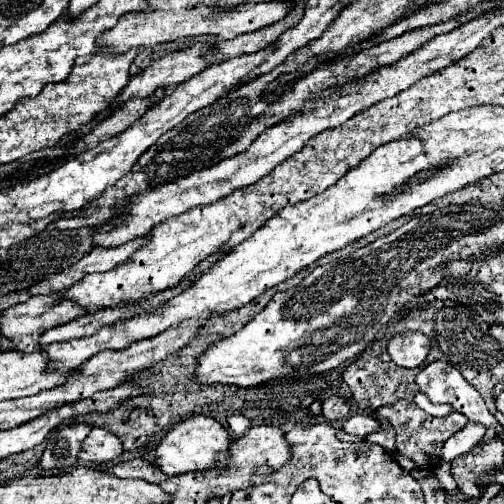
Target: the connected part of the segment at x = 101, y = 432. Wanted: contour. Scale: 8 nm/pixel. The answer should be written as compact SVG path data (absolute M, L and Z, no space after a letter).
M93 427L91 433L83 439L81 451L79 451L79 461L85 463L107 463L113 461L123 453L123 447L119 443L119 437L111 435L107 429L97 429Z

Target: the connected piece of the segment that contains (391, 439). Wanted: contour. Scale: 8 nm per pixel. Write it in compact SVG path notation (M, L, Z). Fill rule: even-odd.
M379 419L381 423L381 429L371 433L369 437L365 437L367 441L373 441L373 443L379 443L381 447L385 447L389 453L395 453L395 429L389 425L387 419Z

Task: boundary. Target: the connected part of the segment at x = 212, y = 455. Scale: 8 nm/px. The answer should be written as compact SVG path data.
M191 415L179 423L175 423L159 441L155 449L155 465L165 475L179 475L187 471L201 471L211 469L219 463L225 463L227 459L227 447L231 439L227 429L213 417L205 415Z

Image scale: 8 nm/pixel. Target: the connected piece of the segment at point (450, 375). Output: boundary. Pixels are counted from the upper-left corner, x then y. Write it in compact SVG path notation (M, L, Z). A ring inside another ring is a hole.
M445 361L427 363L427 365L421 369L421 373L417 375L417 385L419 385L421 393L427 393L427 397L429 397L433 403L449 403L455 411L467 415L469 421L483 423L485 427L493 427L495 431L501 429L499 421L489 413L489 409L487 409L483 397L479 395L479 391L477 391L475 387L471 387L471 385L463 379L463 375L461 375L455 367L451 367L449 363L445 363Z

